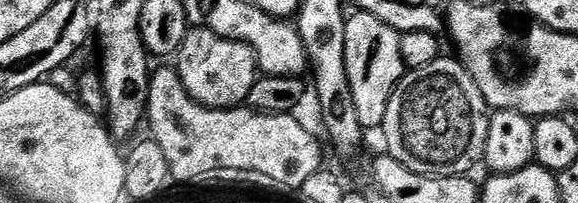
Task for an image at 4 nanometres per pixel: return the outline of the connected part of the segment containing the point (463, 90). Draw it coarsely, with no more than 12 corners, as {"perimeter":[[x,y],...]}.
{"perimeter":[[461,61],[411,70],[380,130],[426,178],[482,162],[491,113]]}

